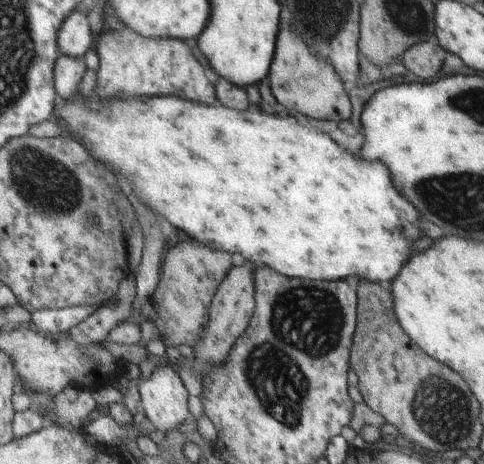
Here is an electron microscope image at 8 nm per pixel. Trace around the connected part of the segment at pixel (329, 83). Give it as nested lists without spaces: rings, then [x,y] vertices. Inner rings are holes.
[[[289,22],[283,24],[279,30],[273,60],[268,68],[267,81],[273,98],[279,106],[291,112],[299,112],[309,118],[319,120],[347,121],[349,116],[349,102],[341,90],[341,78],[326,58],[315,54],[311,46],[303,44],[303,36],[295,36],[299,32]]]

